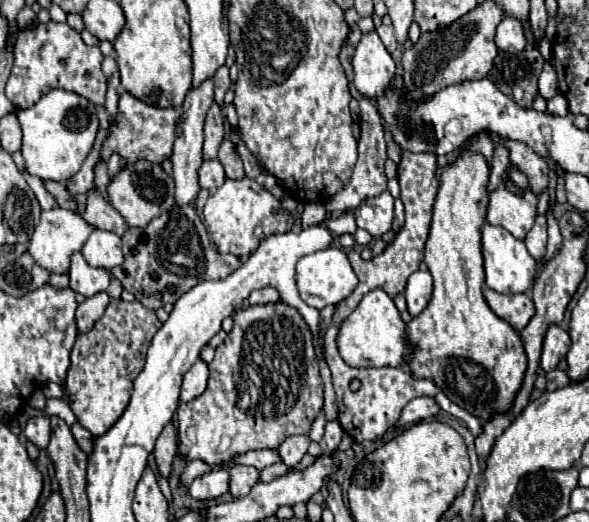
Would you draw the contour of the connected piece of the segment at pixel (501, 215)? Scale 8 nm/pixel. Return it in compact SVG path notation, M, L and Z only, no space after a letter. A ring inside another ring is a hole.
M504 185L490 193L486 221L490 225L500 225L510 231L516 239L524 239L532 229L536 219L538 197L532 191L526 191L524 197L512 195Z

